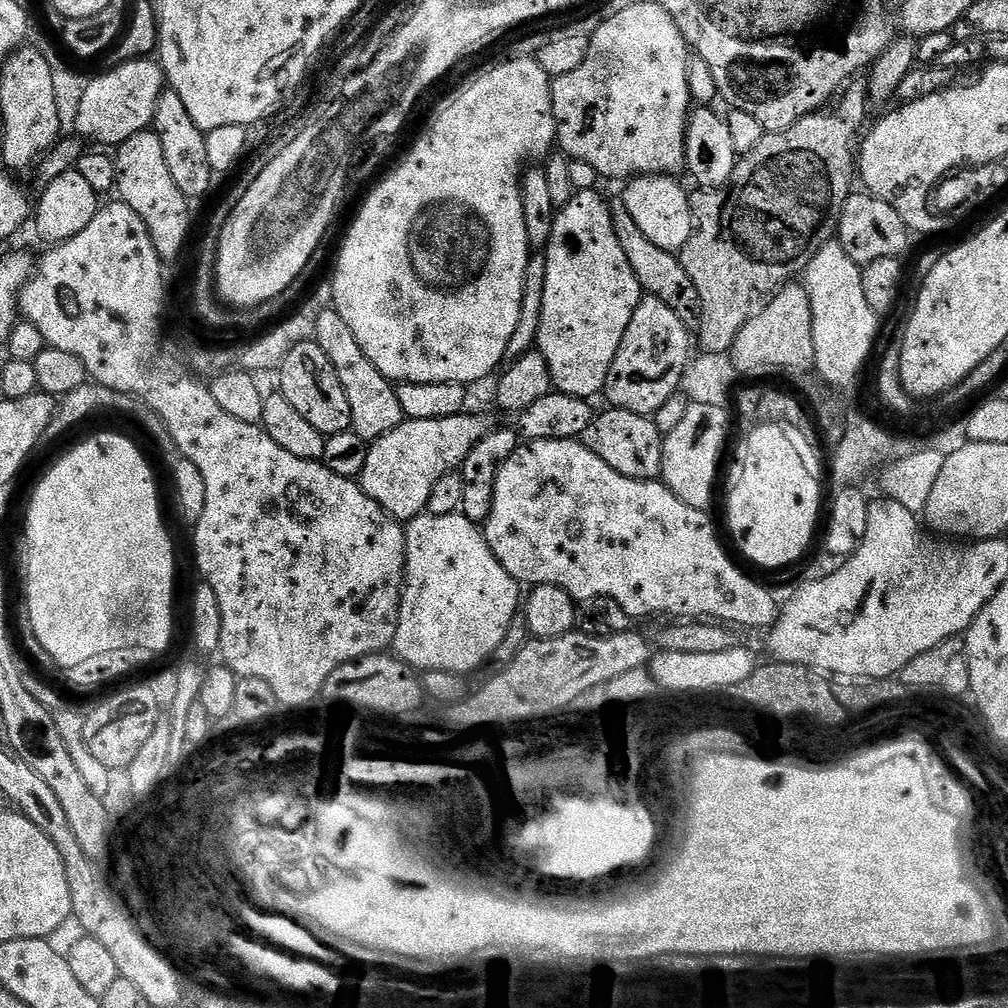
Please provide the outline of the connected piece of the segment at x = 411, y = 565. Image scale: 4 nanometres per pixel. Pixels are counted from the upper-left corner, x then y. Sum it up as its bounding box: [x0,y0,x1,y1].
[391,510,522,673]

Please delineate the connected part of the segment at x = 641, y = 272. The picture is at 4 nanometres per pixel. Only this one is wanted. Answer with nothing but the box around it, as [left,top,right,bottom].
[611,203,702,330]

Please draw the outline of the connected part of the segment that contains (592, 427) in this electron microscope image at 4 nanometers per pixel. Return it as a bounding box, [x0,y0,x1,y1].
[583,407,664,480]

